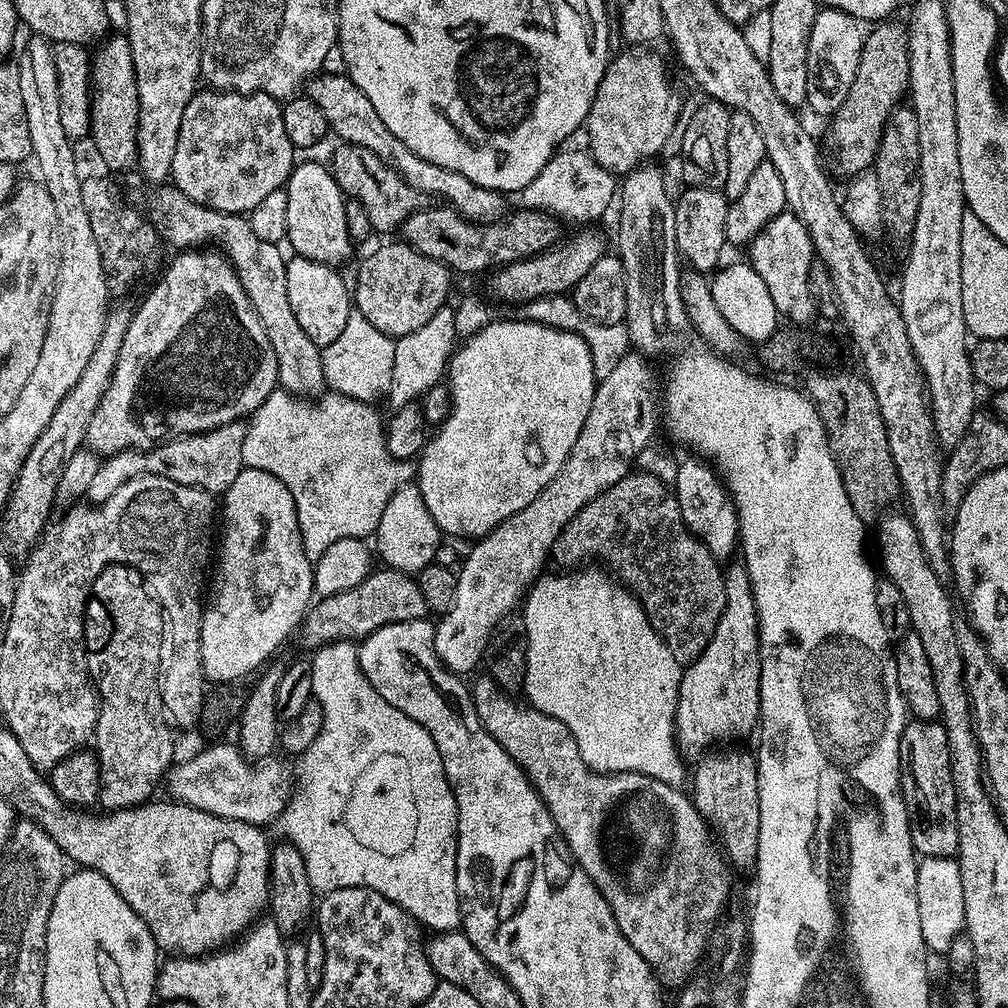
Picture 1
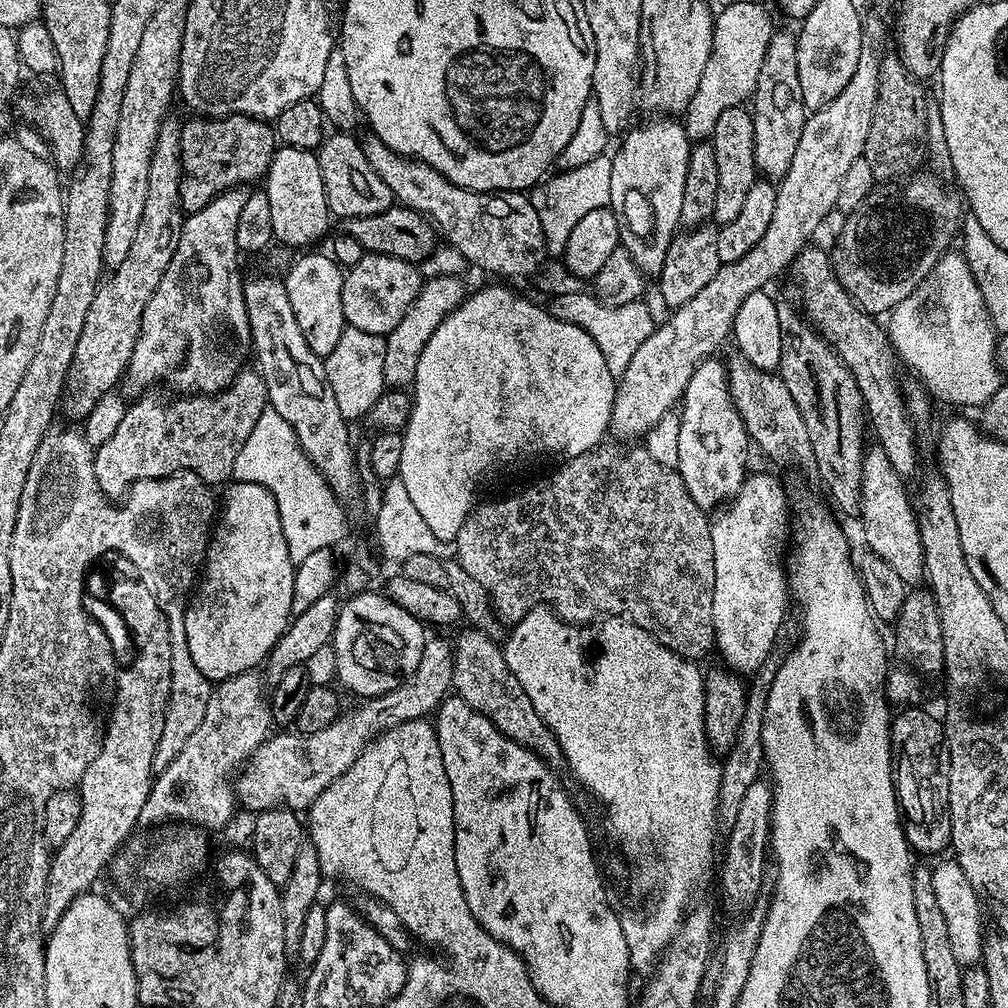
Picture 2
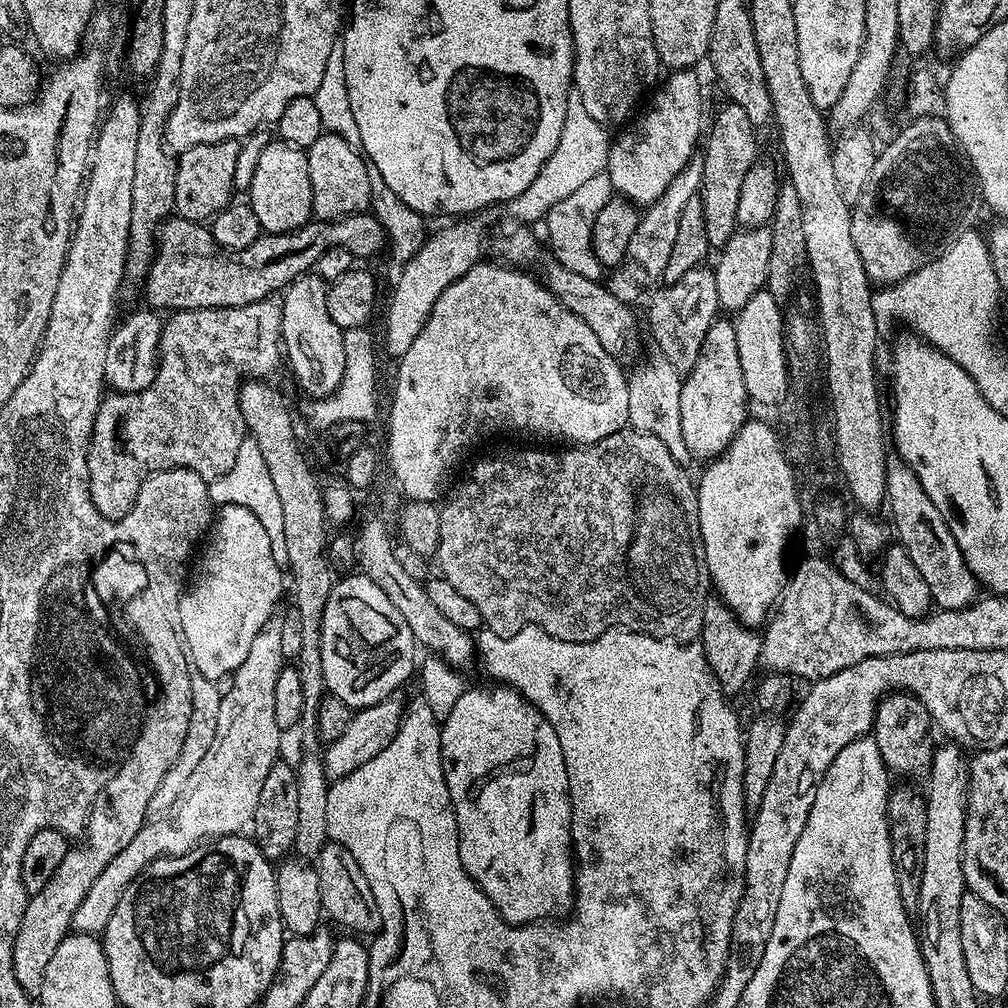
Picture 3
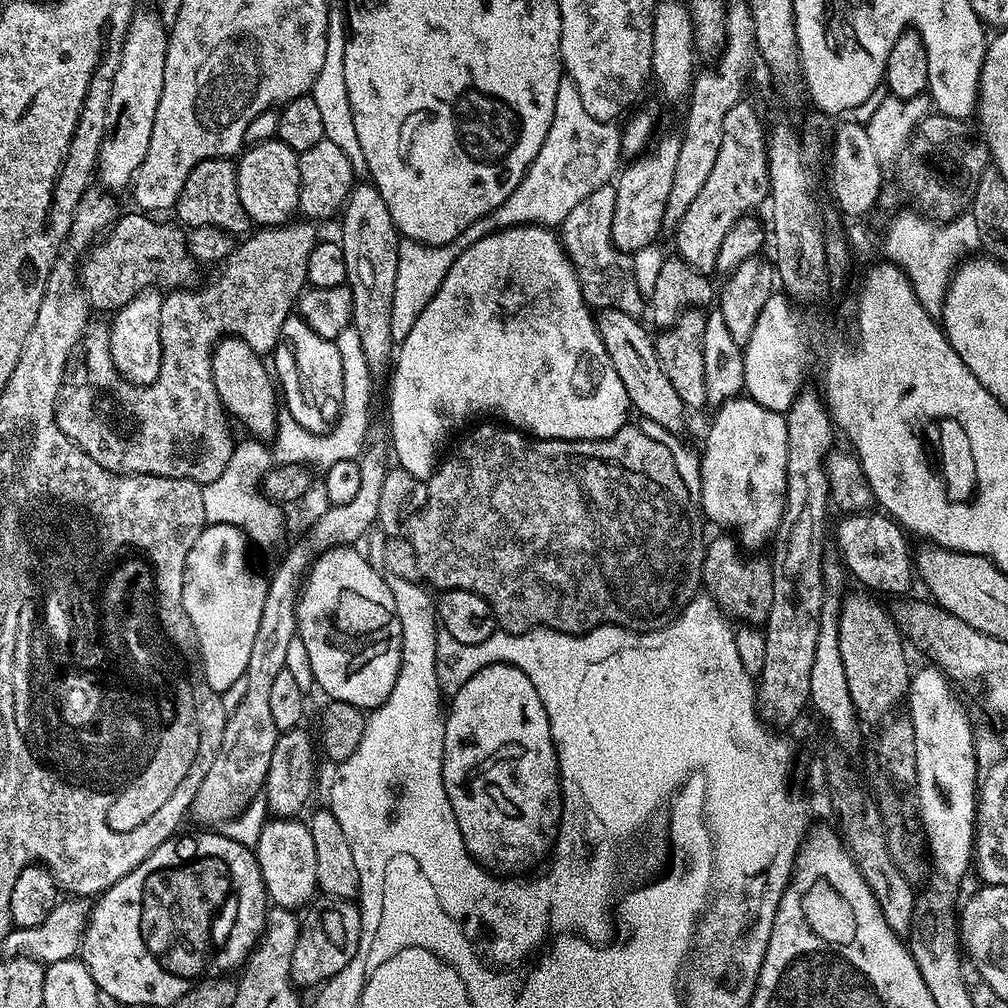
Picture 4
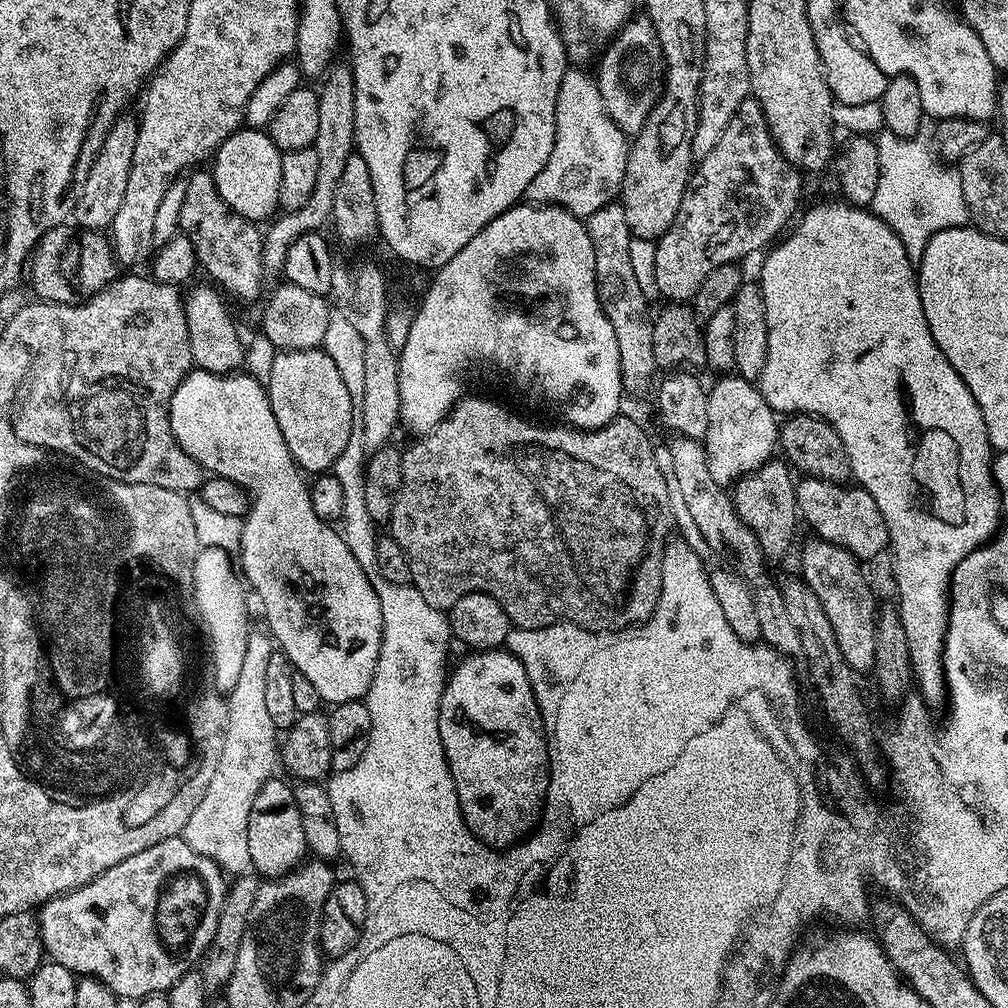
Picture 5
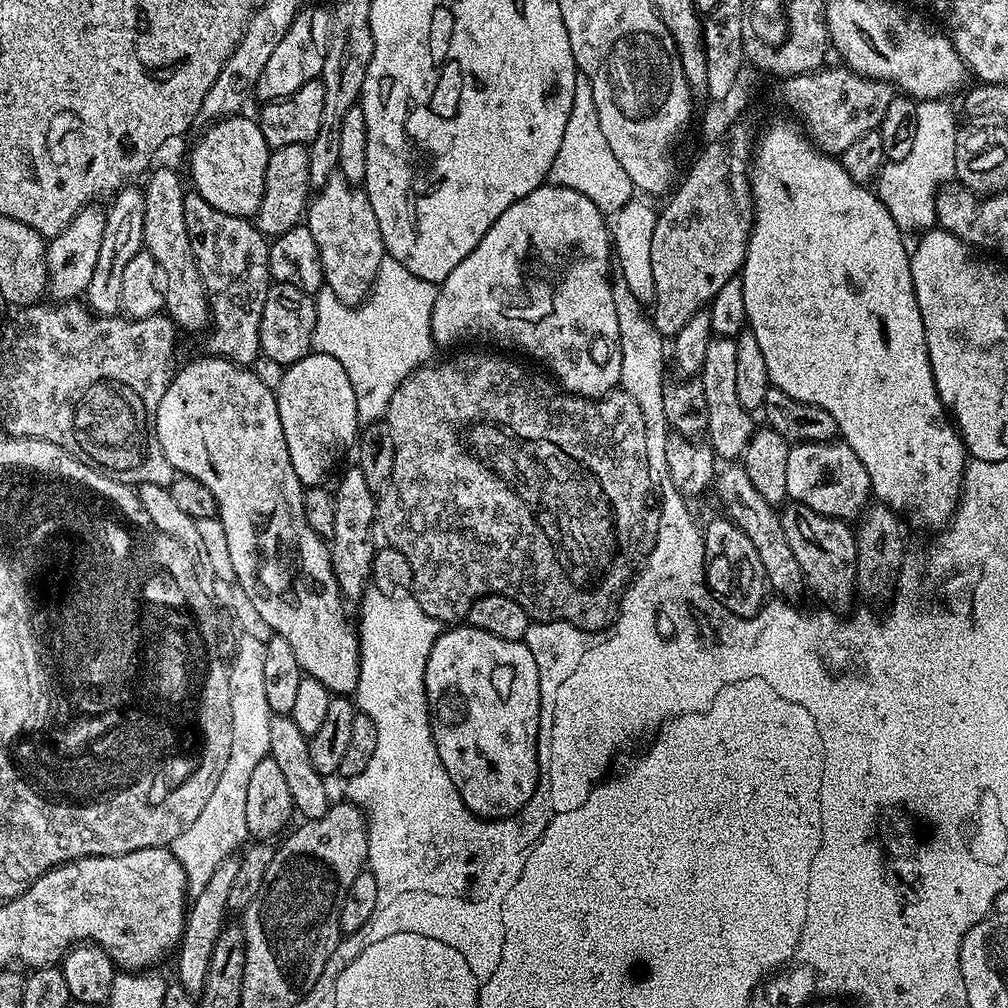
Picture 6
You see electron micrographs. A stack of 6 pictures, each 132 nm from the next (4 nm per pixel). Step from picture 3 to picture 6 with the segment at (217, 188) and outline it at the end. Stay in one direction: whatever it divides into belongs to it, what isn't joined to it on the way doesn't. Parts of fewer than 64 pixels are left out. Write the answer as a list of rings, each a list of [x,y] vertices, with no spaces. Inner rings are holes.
[[[194,190],[185,191],[184,209],[186,210],[186,230],[190,238],[190,246],[194,246],[194,258],[198,262],[198,270],[202,274],[202,282],[208,295],[210,327],[206,332],[207,351],[224,360],[233,360],[236,364],[251,365],[253,363],[251,360],[255,361],[261,355],[262,306],[266,306],[266,294],[270,287],[269,241],[251,219],[222,214],[222,210],[214,210],[214,206],[210,206],[210,202],[206,202],[206,198],[202,198],[202,194]]]

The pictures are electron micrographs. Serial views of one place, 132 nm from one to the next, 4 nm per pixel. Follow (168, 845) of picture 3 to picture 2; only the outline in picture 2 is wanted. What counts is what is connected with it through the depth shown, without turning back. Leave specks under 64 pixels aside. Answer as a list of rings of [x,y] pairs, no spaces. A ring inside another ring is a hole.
[[[255,671],[219,681],[213,687],[210,702],[206,702],[202,726],[194,730],[183,757],[170,762],[170,766],[162,770],[154,782],[146,803],[142,805],[140,824],[164,826],[169,822],[183,822],[201,830],[226,827],[232,815],[238,812],[234,777],[248,763],[254,750],[268,739],[272,727],[272,709],[266,695],[266,684]]]

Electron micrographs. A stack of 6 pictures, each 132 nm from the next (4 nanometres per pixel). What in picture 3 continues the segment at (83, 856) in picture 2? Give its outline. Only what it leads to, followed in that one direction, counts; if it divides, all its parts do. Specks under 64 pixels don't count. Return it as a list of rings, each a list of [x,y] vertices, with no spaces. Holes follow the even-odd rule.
[[[139,598],[136,605],[132,608],[132,620],[136,620],[136,624],[140,624],[140,632],[144,632],[144,640],[148,640],[148,648],[152,648],[152,658],[156,661],[156,668],[159,668],[161,680],[164,680],[164,700],[159,702],[159,707],[151,712],[151,719],[148,719],[147,727],[144,728],[144,736],[141,736],[140,742],[133,753],[132,759],[128,760],[128,768],[124,768],[124,772],[120,772],[120,776],[116,776],[116,780],[106,782],[106,786],[100,789],[96,800],[92,803],[92,810],[88,814],[88,822],[86,827],[86,837],[88,841],[85,844],[69,847],[66,858],[62,858],[62,862],[58,865],[58,870],[54,870],[54,875],[50,877],[50,882],[46,882],[46,886],[38,892],[33,892],[27,899],[24,913],[22,914],[22,922],[18,922],[18,934],[14,938],[14,978],[18,978],[18,986],[22,986],[22,990],[29,994],[38,994],[42,990],[42,978],[46,978],[46,966],[50,962],[50,958],[54,958],[54,950],[58,950],[58,946],[64,941],[64,937],[69,935],[72,928],[72,919],[74,918],[74,910],[78,910],[79,903],[82,898],[86,898],[90,886],[94,886],[94,878],[98,878],[98,874],[102,874],[102,870],[106,870],[106,866],[110,862],[110,858],[114,858],[118,854],[122,854],[122,850],[126,850],[126,846],[130,846],[130,842],[134,838],[134,834],[138,834],[138,830],[142,830],[142,826],[149,819],[148,812],[144,809],[144,804],[148,804],[148,796],[152,796],[152,788],[156,788],[156,784],[162,784],[162,780],[166,778],[166,772],[174,766],[174,762],[178,758],[182,746],[186,744],[186,726],[190,722],[190,678],[188,668],[184,668],[184,652],[180,652],[180,639],[184,637],[182,631],[176,632],[176,619],[179,615],[175,613],[175,607],[168,602],[146,602]]]

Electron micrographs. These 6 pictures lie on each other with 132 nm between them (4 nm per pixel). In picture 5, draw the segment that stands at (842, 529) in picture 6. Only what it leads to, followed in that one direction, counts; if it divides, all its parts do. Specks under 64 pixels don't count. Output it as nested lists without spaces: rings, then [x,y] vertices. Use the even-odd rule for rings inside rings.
[[[811,538],[800,552],[799,575],[818,594],[830,626],[834,626],[834,638],[838,638],[838,650],[842,658],[857,674],[869,671],[874,662],[874,642],[876,641],[876,617],[878,603],[870,585],[860,573],[861,561],[857,560],[847,548],[834,546],[819,538]]]

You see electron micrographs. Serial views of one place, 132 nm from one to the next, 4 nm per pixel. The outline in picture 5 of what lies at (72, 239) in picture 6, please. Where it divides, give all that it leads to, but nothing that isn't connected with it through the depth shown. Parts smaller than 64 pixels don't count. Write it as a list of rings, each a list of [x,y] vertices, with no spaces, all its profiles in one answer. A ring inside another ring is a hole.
[[[117,115],[110,134],[106,134],[106,142],[102,142],[102,150],[98,150],[98,158],[94,158],[94,166],[90,166],[90,175],[78,190],[80,196],[76,200],[75,223],[84,230],[108,230],[114,222],[114,214],[122,207],[122,198],[126,198],[126,181],[130,179],[130,166],[134,162],[134,144],[138,142],[140,125],[137,117]]]

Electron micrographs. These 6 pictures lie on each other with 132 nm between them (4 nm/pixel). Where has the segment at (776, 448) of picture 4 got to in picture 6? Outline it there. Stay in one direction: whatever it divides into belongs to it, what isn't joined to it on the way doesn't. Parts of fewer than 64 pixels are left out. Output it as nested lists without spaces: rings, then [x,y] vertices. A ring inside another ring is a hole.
[[[716,336],[706,349],[706,362],[702,362],[702,370],[698,377],[702,382],[702,390],[706,390],[706,440],[712,451],[724,462],[732,462],[743,457],[754,431],[753,413],[746,411],[742,402],[738,402],[737,366],[734,363],[737,358],[738,346],[735,339],[730,336]]]

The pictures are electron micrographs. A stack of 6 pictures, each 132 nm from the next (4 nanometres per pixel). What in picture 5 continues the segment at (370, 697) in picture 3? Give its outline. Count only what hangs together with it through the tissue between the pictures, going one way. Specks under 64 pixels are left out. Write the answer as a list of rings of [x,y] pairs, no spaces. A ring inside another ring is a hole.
[[[196,368],[189,372],[186,379],[178,386],[178,390],[174,390],[172,401],[168,403],[168,421],[172,427],[172,433],[177,442],[182,446],[182,450],[186,450],[186,454],[193,456],[200,463],[205,473],[221,476],[222,478],[230,478],[235,484],[242,486],[249,497],[251,497],[248,510],[244,513],[240,525],[238,568],[242,573],[243,579],[246,581],[247,587],[251,591],[252,588],[256,591],[256,596],[260,599],[261,606],[264,607],[264,620],[268,623],[266,625],[267,631],[270,633],[272,640],[278,645],[279,651],[286,653],[290,658],[292,667],[310,680],[311,685],[318,690],[321,701],[327,702],[329,705],[334,705],[363,699],[368,691],[370,682],[373,681],[378,654],[381,650],[381,600],[378,598],[376,592],[374,592],[374,588],[369,579],[366,578],[365,571],[362,570],[360,560],[354,549],[346,546],[343,535],[337,529],[335,532],[332,529],[335,527],[329,521],[318,518],[318,514],[314,514],[314,506],[310,506],[310,494],[308,493],[309,481],[306,479],[305,473],[302,471],[300,465],[296,463],[296,459],[290,454],[290,450],[286,446],[286,438],[282,438],[282,430],[278,426],[278,418],[274,418],[274,410],[268,401],[268,393],[265,385],[261,381],[259,384],[252,376],[240,375],[207,372],[201,368]]]

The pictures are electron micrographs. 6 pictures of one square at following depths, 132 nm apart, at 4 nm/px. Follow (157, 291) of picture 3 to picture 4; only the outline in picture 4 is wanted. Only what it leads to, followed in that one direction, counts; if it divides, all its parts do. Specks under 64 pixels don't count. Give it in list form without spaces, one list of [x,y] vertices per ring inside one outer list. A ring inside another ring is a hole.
[[[131,211],[125,216],[124,213],[117,215],[116,223],[103,233],[99,243],[83,253],[79,261],[80,286],[95,311],[97,308],[100,312],[115,314],[144,287],[155,285],[161,290],[176,290],[187,285],[191,281],[188,279],[198,271],[196,261],[188,253],[183,227],[175,223],[159,224],[156,221],[159,219],[143,211]]]

